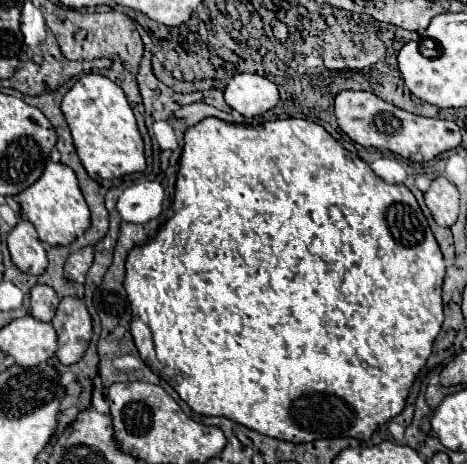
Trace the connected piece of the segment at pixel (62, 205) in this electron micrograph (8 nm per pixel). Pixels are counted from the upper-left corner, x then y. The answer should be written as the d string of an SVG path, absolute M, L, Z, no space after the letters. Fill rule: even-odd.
M48 163L42 177L20 193L22 215L36 227L40 241L48 245L70 245L90 225L90 211L78 187L76 173L64 163Z

